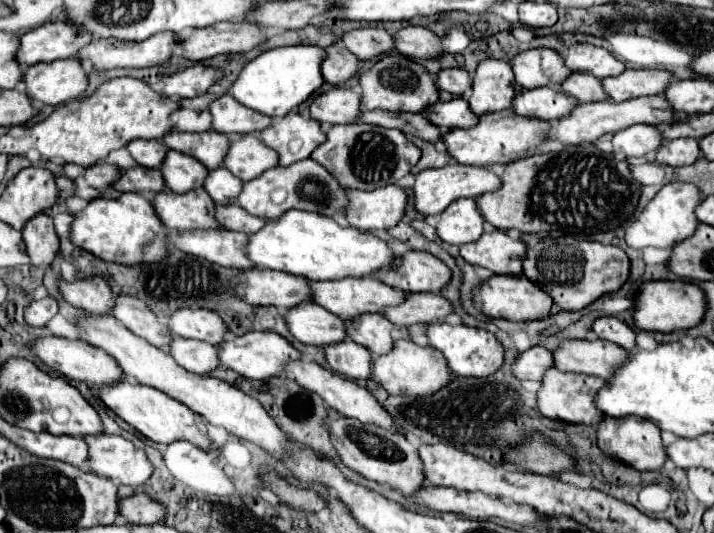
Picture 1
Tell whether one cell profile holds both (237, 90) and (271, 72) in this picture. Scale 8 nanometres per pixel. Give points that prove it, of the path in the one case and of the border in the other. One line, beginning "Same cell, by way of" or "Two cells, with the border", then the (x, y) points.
Same cell, by way of (254, 83)

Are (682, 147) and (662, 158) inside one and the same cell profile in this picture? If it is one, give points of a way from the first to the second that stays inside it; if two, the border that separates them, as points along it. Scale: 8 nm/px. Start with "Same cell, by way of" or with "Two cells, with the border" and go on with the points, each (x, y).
Same cell, by way of (675, 154)

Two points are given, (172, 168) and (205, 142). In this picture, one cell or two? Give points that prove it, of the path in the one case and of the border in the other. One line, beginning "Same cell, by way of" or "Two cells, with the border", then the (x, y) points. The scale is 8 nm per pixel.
Two cells, with the border (170, 149), (194, 156), (210, 171)

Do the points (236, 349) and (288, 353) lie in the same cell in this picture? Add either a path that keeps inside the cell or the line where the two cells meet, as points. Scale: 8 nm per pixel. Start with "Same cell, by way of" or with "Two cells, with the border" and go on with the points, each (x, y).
Same cell, by way of (262, 347)

